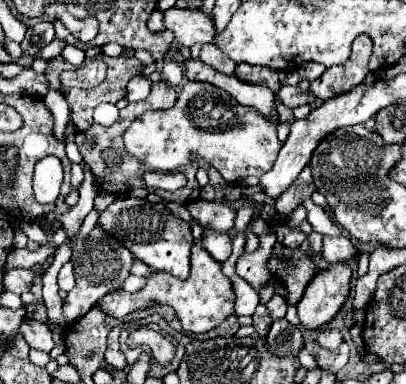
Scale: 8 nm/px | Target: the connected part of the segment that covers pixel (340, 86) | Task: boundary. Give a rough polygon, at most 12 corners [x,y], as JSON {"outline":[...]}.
{"outline":[[354,39],[344,65],[328,67],[310,83],[310,91],[326,101],[360,85],[368,75],[372,39]]}

